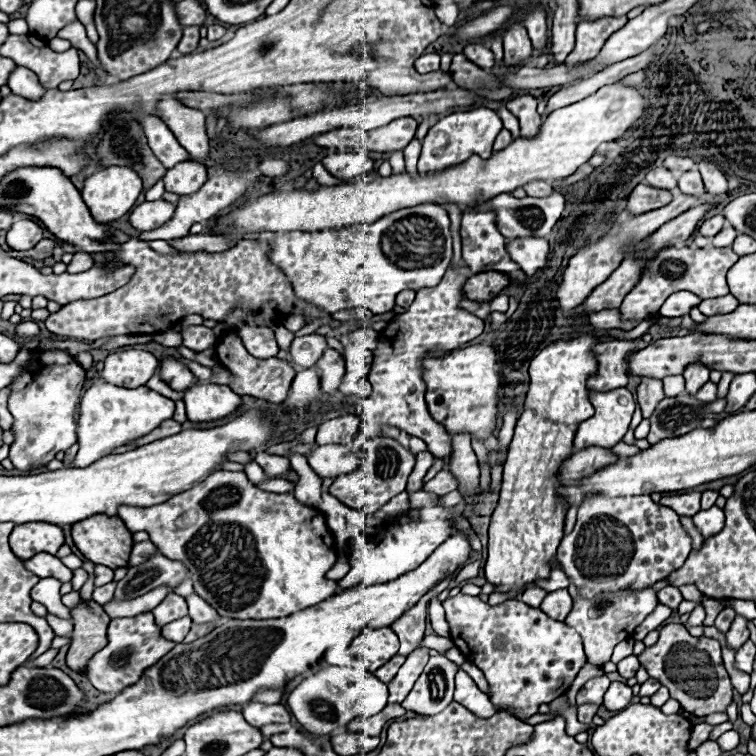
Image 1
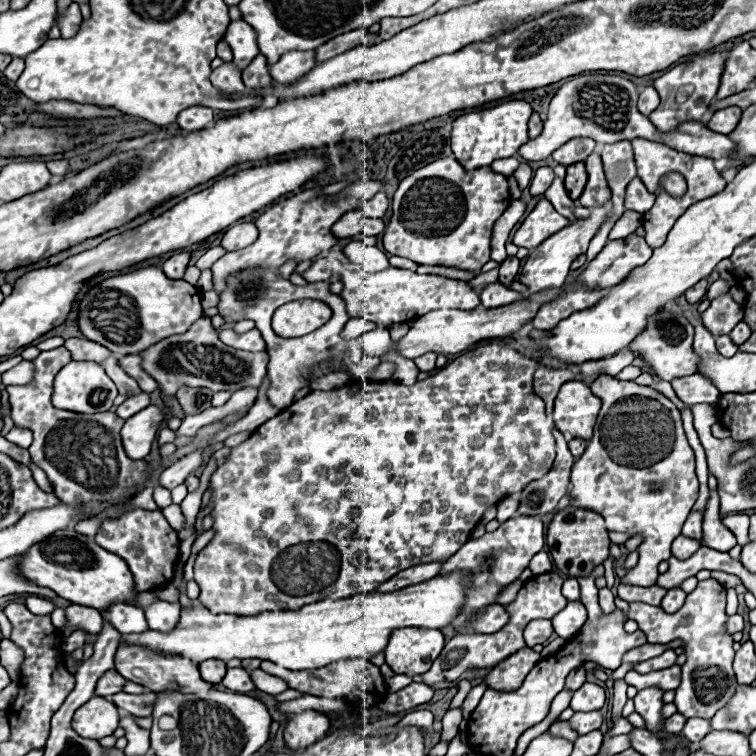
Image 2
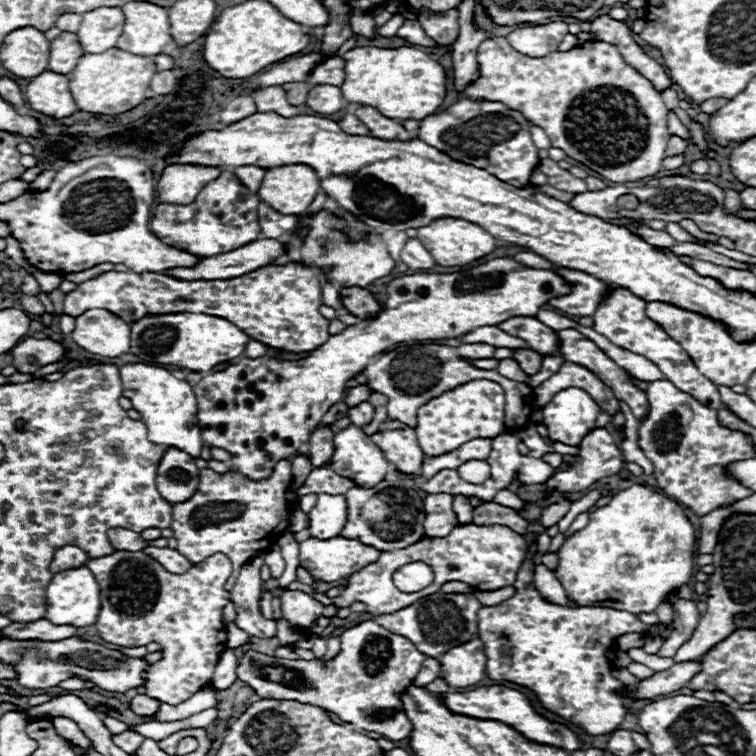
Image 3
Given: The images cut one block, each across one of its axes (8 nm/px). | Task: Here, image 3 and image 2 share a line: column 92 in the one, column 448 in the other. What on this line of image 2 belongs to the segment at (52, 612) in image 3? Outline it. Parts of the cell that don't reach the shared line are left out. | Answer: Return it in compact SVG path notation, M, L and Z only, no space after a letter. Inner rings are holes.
M452 572L446 576L438 576L396 592L386 592L386 594L358 594L352 598L342 598L342 600L320 600L314 604L306 604L298 610L280 610L280 612L260 612L254 616L230 616L230 614L212 614L208 608L204 608L200 602L194 602L190 608L180 612L180 620L172 632L140 632L132 636L120 636L120 644L142 644L148 650L154 652L164 652L170 656L184 656L190 658L192 662L200 664L208 658L216 660L232 660L232 658L260 658L260 660L270 660L282 668L288 670L314 670L322 668L330 662L342 660L342 658L372 658L374 654L382 652L388 644L388 638L392 630L396 628L408 628L408 626L418 626L418 628L444 628L448 626L460 612L464 604L464 584L462 580L466 578L466 572Z

